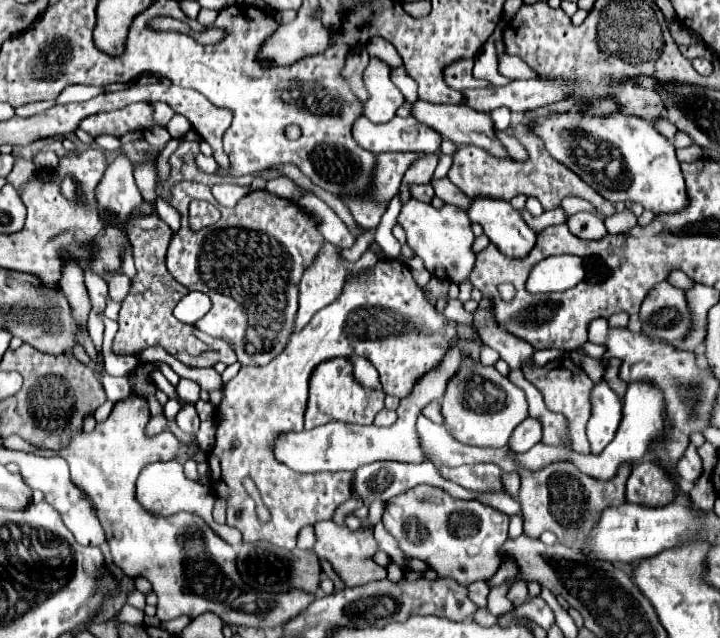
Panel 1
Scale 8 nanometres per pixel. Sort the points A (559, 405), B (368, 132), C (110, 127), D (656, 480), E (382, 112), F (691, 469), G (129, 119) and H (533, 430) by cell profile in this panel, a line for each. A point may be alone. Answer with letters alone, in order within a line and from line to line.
A
B
C G
D
E
F
H

